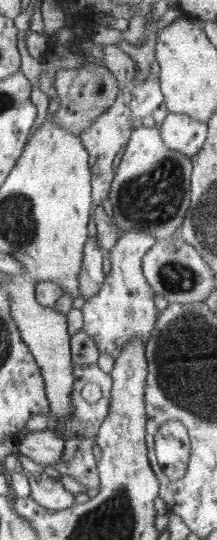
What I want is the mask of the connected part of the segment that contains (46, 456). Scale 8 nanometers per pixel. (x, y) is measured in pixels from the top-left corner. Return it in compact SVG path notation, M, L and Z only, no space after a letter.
M47 428L41 432L29 432L21 441L19 452L41 465L55 464L65 449L65 439Z

